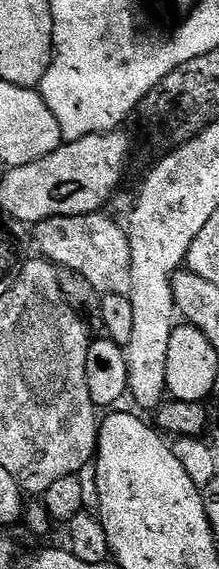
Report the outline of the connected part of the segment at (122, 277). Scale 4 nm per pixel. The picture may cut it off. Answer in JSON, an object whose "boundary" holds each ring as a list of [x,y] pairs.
{"boundary":[[[104,212],[88,213],[85,217],[56,217],[36,226],[35,241],[41,244],[41,249],[46,258],[62,270],[70,269],[78,273],[89,285],[98,289],[98,294],[107,293],[124,294],[132,287],[132,247],[130,234],[124,233],[111,218],[105,217]]]}

